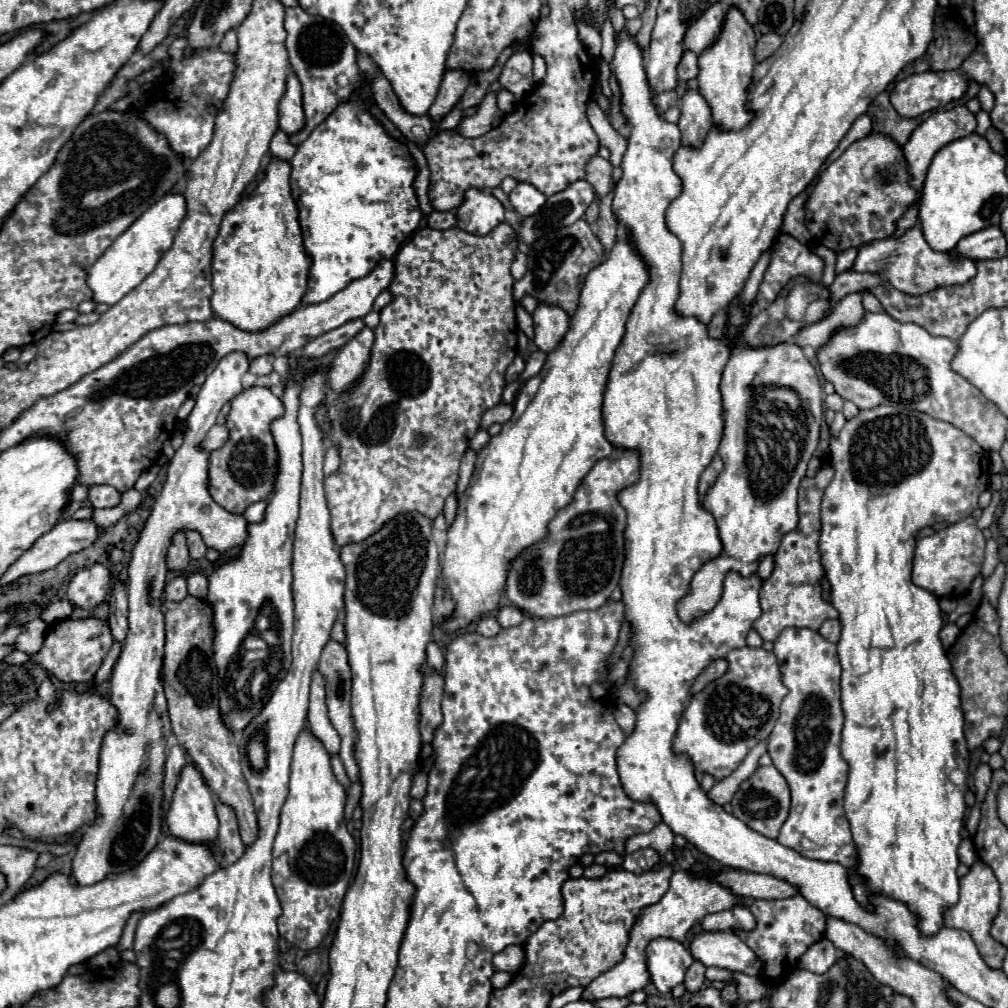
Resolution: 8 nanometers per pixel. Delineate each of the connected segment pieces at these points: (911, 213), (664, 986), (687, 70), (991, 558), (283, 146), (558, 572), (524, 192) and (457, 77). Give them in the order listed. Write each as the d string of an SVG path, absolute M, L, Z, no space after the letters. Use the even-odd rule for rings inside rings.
M914 204L914 206L910 206L910 208L906 210L904 218L898 222L898 230L896 230L896 236L900 236L904 230L912 228L912 226L916 224L916 216L918 216L918 204Z
M658 938L648 944L648 972L660 992L670 992L684 982L688 966L694 962L692 954L670 938Z
M684 52L684 58L682 58L680 66L678 66L678 78L682 82L688 82L688 80L698 76L698 70L700 70L698 68L698 56L694 52Z
M994 538L986 540L986 560L984 560L984 566L982 566L982 576L988 578L994 568L998 564L998 542Z
M278 130L278 132L272 136L272 140L270 140L270 154L272 154L274 158L284 160L284 162L290 162L292 156L296 154L296 146L292 146L292 144L288 142L288 134L286 134L284 130Z
M612 454L610 458L598 460L574 492L572 502L550 520L544 540L524 548L522 554L510 562L506 578L508 600L520 610L540 618L566 616L578 610L598 610L620 580L624 562L624 510L620 510L616 502L616 490L620 490L620 486L632 486L632 482L636 482L636 454L624 454L624 458Z
M518 182L518 186L510 192L510 204L522 218L536 214L536 210L540 210L544 202L546 202L546 196L528 182Z
M446 70L440 84L440 92L436 96L436 102L432 104L432 110L428 110L428 116L432 120L444 118L452 110L452 106L460 100L468 84L470 84L470 74L466 70Z

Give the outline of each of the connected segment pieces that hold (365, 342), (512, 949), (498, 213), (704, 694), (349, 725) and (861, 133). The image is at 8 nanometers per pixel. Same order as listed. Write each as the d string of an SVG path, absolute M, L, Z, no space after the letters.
M364 326L338 350L328 368L328 380L334 392L346 390L348 386L352 386L352 382L356 382L356 378L360 378L360 370L364 370L364 362L368 362L372 338L372 330Z
M508 946L502 952L498 952L492 960L494 970L510 972L510 974L516 974L516 970L520 970L522 964L524 964L524 952L520 946Z
M470 188L464 194L464 202L456 208L456 220L460 230L484 236L504 222L504 206L492 194Z
M744 646L740 650L732 650L728 656L728 674L708 684L702 692L694 694L688 708L684 710L678 732L674 738L676 750L680 754L688 754L700 772L712 774L716 780L728 778L746 758L746 754L760 742L766 740L780 716L780 702L788 694L788 688L780 682L780 668L776 666L776 656L772 652L766 652L764 648L750 648Z
M328 642L322 650L322 656L320 656L320 662L318 662L318 670L320 674L324 676L324 682L326 682L326 706L328 706L328 720L330 724L334 726L334 730L340 734L340 740L342 740L342 746L340 746L340 760L348 772L348 778L350 782L358 782L360 778L360 768L358 768L358 762L354 758L354 744L356 744L356 728L354 728L354 720L352 720L352 712L350 712L350 692L352 692L352 672L350 672L350 666L348 666L348 654L346 654L346 648L338 642Z
M862 114L854 124L852 124L852 128L848 130L848 134L844 136L844 140L840 142L840 146L830 154L830 158L826 160L826 164L830 164L832 160L836 160L852 142L856 142L856 140L860 140L860 138L864 138L866 134L870 134L872 132L872 122L870 122L870 116L868 114Z

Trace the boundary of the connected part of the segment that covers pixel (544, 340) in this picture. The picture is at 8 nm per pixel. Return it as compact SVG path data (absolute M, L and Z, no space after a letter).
M538 306L532 318L534 318L534 332L536 332L534 344L546 354L556 350L564 334L568 332L570 326L568 314L564 314L564 310L554 306Z

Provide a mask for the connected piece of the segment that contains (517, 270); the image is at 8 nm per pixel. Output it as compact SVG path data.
M518 252L516 258L514 258L514 262L512 262L512 276L518 280L518 278L522 278L524 274L526 274L526 254Z

